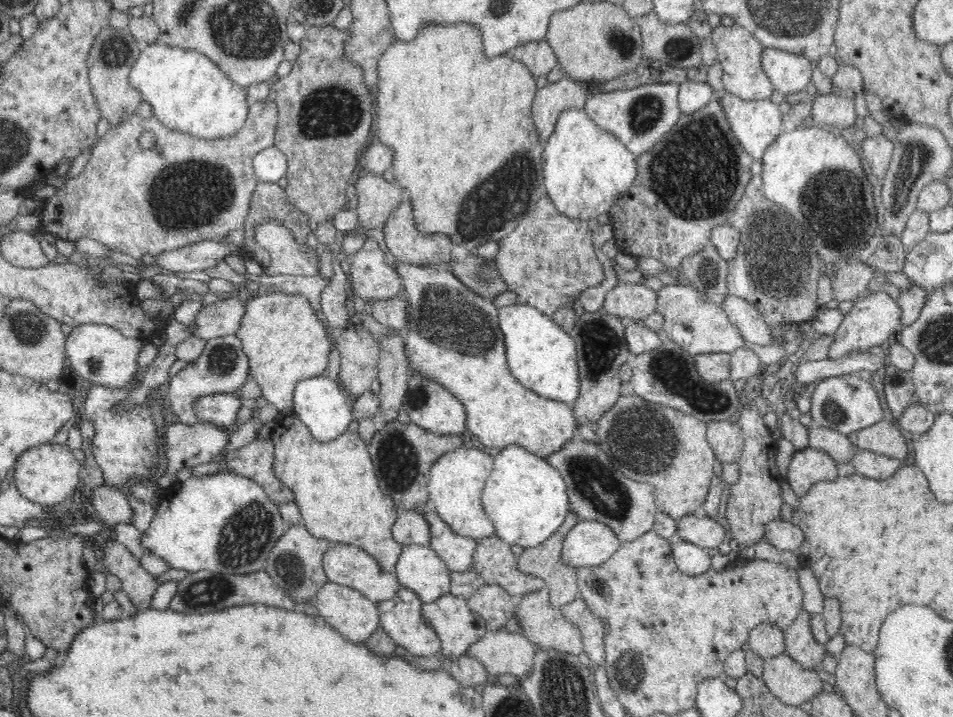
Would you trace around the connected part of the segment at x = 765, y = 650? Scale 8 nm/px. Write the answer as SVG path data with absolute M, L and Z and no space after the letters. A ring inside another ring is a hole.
M762 622L748 632L748 643L763 659L774 657L785 652L783 630L776 624Z

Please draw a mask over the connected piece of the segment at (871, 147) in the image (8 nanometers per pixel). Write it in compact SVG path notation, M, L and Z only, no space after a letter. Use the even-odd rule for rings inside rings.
M860 135L860 149L863 150L864 160L868 162L871 173L881 180L884 178L892 158L893 140L887 141L882 135L867 138Z

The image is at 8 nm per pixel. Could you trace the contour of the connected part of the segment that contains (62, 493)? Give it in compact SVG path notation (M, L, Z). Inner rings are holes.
M58 443L32 446L18 456L15 465L14 486L27 500L42 506L58 506L68 502L82 485L80 479L80 462L76 460L72 450Z

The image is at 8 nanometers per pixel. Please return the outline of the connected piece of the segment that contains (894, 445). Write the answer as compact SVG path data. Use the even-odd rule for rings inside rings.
M882 419L870 428L851 432L848 439L860 449L899 459L903 463L908 456L911 436L901 430L895 422Z

